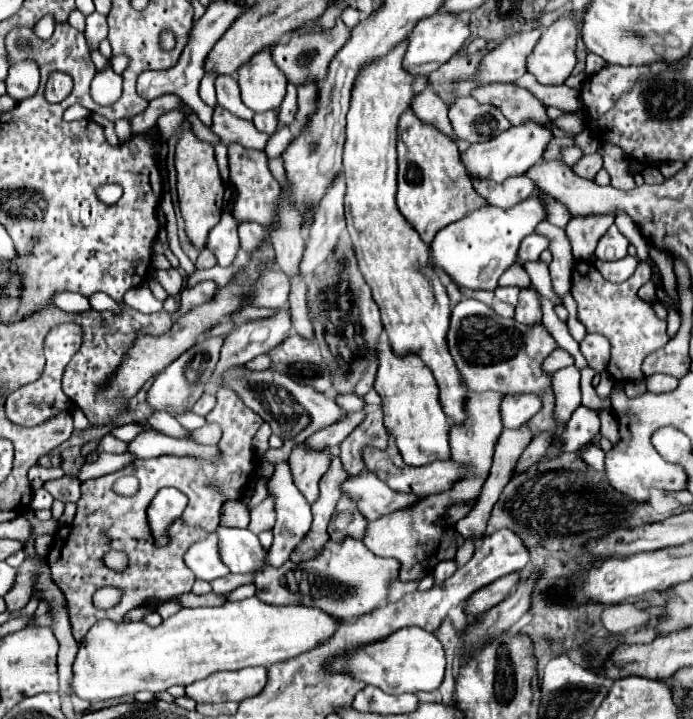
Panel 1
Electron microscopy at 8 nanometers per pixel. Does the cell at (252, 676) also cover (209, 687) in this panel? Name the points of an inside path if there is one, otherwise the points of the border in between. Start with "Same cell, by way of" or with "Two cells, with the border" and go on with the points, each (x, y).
Same cell, by way of (214, 684)

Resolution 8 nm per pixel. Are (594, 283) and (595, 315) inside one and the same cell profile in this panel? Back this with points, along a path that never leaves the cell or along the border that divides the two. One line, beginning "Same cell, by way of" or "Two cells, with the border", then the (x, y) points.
Same cell, by way of (592, 295)

